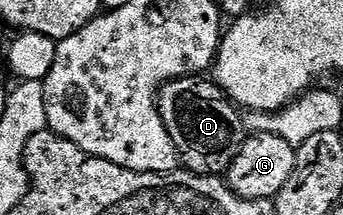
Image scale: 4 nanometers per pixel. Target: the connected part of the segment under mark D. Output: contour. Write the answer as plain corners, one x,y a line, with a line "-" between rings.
205,77
172,79
162,86
157,97
157,108
175,141
179,163
184,170
197,175
224,176
235,161
247,138
245,120
232,99

